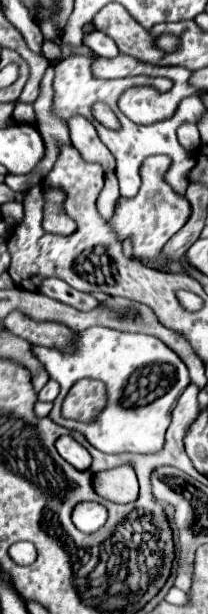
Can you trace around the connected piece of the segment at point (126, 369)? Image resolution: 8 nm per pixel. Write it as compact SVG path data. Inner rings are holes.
M90 327L79 332L75 345L75 352L72 355L62 355L42 345L30 347L32 355L42 363L48 377L58 381L62 387L60 397L58 401L54 401L54 407L48 417L62 427L80 431L90 445L94 445L104 453L140 453L140 455L158 453L164 447L164 435L170 425L170 413L184 387L190 383L188 369L182 363L182 359L152 335L124 333L108 327ZM132 373L134 373L134 391L128 393L126 385ZM86 377L100 379L108 387L108 405L104 413L100 413L100 417L92 421L92 425L68 421L60 415L62 399L66 397L68 389L78 379Z

